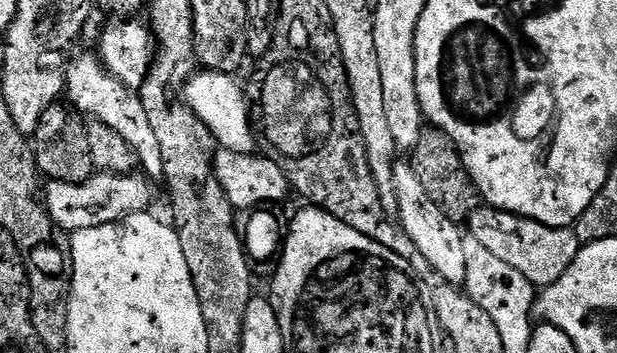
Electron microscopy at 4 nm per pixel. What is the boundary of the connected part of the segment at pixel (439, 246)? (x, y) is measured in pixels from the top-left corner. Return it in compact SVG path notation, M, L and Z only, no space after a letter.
M408 163L395 164L394 194L398 200L396 221L408 235L408 239L416 243L420 255L424 255L424 259L428 259L435 271L448 279L448 283L465 286L467 268L464 260L464 233L463 230L458 230L461 229L459 222L448 219L448 215L444 215L444 211L436 207L428 191L424 191L424 183L416 179L414 169Z

